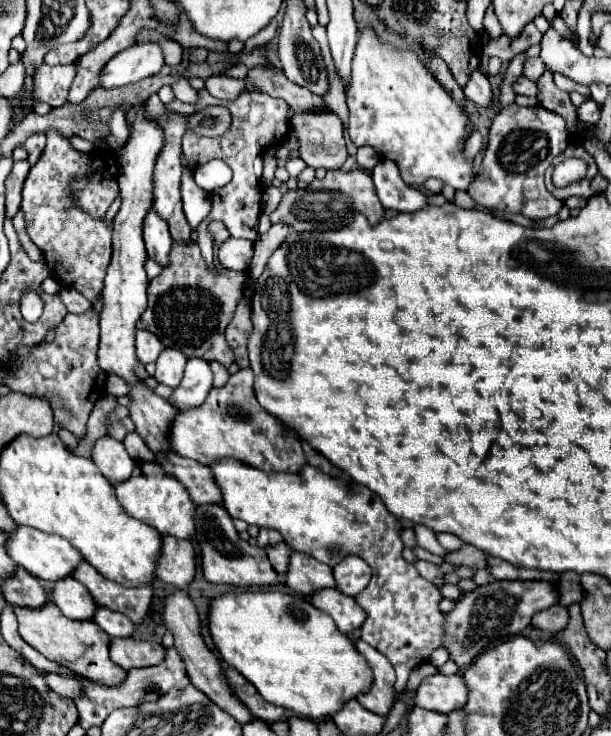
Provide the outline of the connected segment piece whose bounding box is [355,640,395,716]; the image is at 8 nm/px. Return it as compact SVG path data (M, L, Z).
M355 640L355 648L367 660L367 664L371 666L371 672L373 672L371 688L367 692L359 694L357 702L367 710L371 710L379 716L385 716L395 702L395 694L393 694L395 672L393 672L393 666L389 664L389 660L381 652L371 648L363 640Z

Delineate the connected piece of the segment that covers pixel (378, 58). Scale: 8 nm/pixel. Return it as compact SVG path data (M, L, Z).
M371 26L361 28L347 106L351 112L351 142L355 146L373 146L381 156L393 160L409 186L421 186L427 178L439 178L455 190L467 190L473 178L473 162L463 158L459 142L467 132L469 116L439 86L413 48L395 48L381 42Z

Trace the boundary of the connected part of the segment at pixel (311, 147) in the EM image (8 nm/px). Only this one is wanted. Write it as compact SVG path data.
M325 108L323 112L299 112L291 118L291 128L295 132L299 144L299 156L311 168L325 168L325 170L339 170L347 160L345 140L343 140L343 124L339 116Z

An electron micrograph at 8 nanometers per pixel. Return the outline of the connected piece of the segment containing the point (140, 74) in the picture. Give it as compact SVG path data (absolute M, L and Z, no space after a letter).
M157 44L131 46L115 54L99 72L99 84L105 90L135 84L147 76L153 76L163 68L163 54Z

